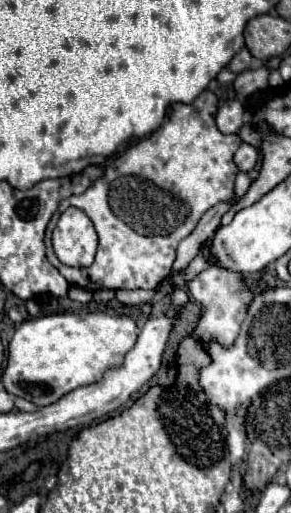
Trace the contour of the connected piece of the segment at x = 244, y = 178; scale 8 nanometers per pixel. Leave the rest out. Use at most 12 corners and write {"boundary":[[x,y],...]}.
{"boundary":[[259,163],[249,173],[239,173],[235,181],[235,197],[239,199],[257,177]]}

